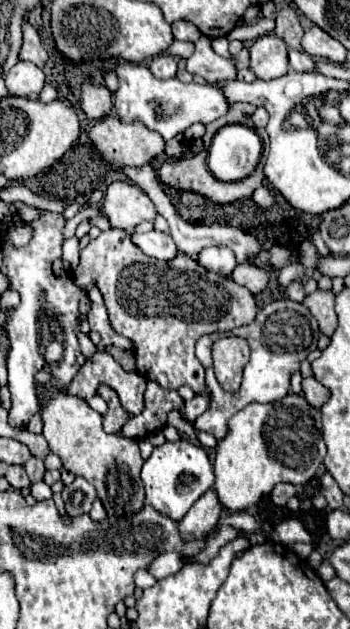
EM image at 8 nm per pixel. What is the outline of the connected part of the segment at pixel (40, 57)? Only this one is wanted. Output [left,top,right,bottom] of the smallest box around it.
[20,22,48,68]

